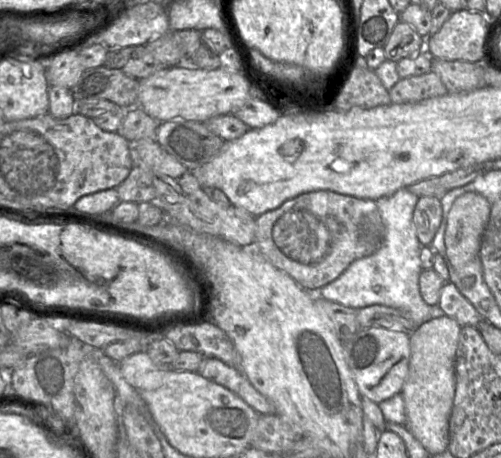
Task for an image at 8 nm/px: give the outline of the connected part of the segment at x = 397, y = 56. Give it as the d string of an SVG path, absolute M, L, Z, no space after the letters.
M399 21L383 47L387 60L398 62L425 49L425 39L408 23Z

